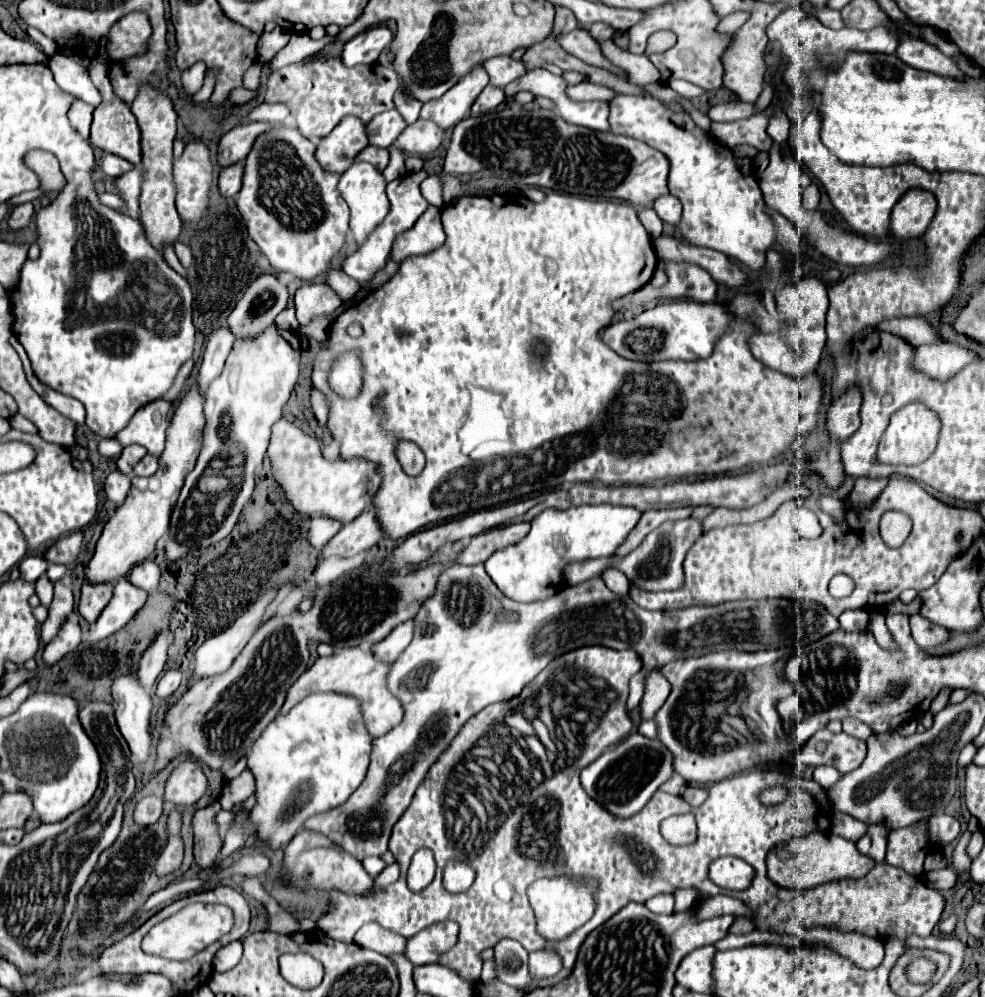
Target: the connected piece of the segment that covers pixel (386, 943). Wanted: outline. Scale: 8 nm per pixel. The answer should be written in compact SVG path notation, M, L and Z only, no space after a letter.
M366 923L364 927L358 929L358 933L354 935L354 943L366 949L374 949L383 955L391 955L393 953L404 955L404 945L406 939L380 927L378 923Z

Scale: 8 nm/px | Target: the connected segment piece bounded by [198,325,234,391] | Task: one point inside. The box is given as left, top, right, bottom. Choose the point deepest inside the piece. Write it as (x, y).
(220, 342)

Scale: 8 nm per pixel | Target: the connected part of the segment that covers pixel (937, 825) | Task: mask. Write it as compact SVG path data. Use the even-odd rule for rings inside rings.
M947 813L931 815L927 821L928 833L932 835L932 841L938 845L946 845L946 843L954 841L961 833L959 820Z

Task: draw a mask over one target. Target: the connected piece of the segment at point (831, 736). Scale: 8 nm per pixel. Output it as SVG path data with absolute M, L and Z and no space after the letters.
M820 729L802 749L800 757L804 765L832 765L840 773L850 773L866 759L866 741L846 735L844 731L832 733Z

